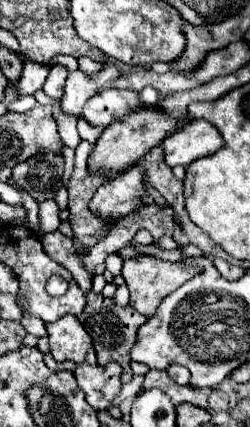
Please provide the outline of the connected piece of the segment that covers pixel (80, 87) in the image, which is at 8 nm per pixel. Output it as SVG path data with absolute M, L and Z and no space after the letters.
M107 64L99 74L91 74L91 76L87 76L81 70L71 72L67 76L65 94L61 98L63 114L71 114L71 116L79 118L79 110L83 110L87 98L91 98L97 90L105 88L111 80L115 80L119 76L121 76L121 72L111 64Z

